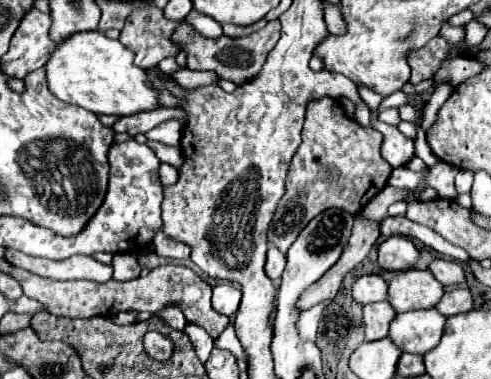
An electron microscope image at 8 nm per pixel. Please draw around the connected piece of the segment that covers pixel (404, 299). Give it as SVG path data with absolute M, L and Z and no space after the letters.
M406 270L392 278L388 302L394 308L434 308L444 294L444 286L430 270Z

